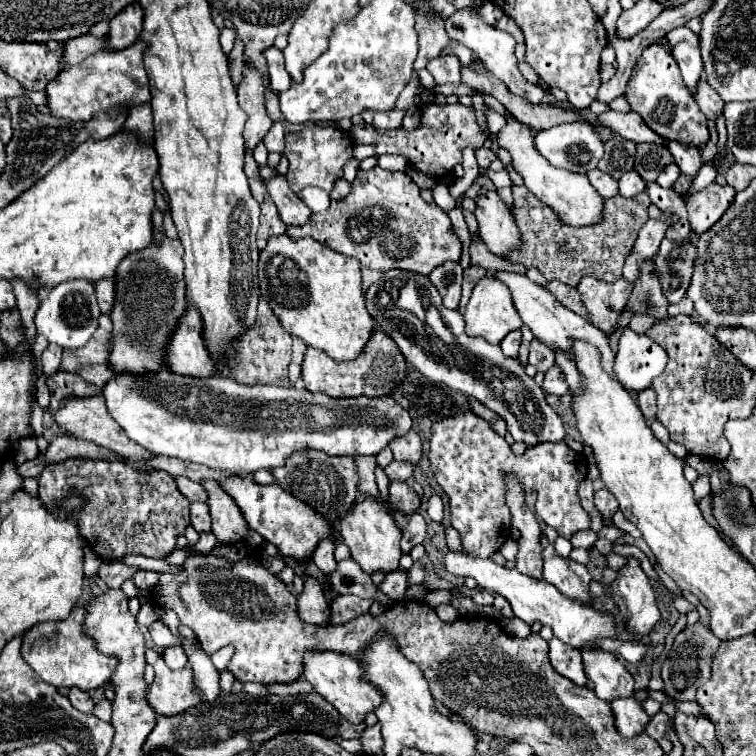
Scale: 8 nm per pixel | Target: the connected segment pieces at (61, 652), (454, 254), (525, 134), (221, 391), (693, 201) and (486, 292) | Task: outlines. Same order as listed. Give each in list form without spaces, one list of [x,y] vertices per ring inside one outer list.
[[[74,608],[68,620],[62,622],[46,622],[36,624],[28,630],[22,644],[22,656],[32,666],[32,670],[50,686],[58,690],[70,690],[72,686],[88,692],[102,688],[110,682],[112,672],[118,664],[118,658],[104,656],[98,652],[94,640],[84,632],[84,616],[86,608]]]
[[[374,166],[372,170],[364,172],[358,170],[358,176],[350,184],[350,194],[342,200],[332,200],[330,208],[320,214],[310,214],[308,222],[304,226],[288,226],[286,234],[292,240],[310,236],[316,242],[332,248],[334,252],[340,252],[344,256],[356,256],[362,264],[362,288],[368,290],[370,284],[378,282],[384,270],[400,268],[416,274],[428,276],[434,266],[446,262],[446,260],[460,260],[460,242],[450,234],[450,218],[446,218],[446,212],[436,202],[424,202],[420,196],[420,188],[412,182],[412,178],[406,172],[390,172],[382,170],[380,166]]]
[[[512,114],[506,116],[506,126],[496,134],[498,148],[504,148],[512,156],[514,170],[524,178],[524,186],[530,188],[542,202],[552,206],[556,214],[564,220],[568,226],[590,226],[594,222],[602,220],[602,198],[600,194],[590,186],[588,178],[582,174],[574,174],[570,170],[554,168],[542,154],[538,154],[532,138],[532,128],[528,124],[518,122]]]
[[[162,370],[162,372],[152,372],[146,374],[142,378],[134,378],[132,374],[114,374],[112,380],[106,384],[106,390],[102,392],[102,396],[106,398],[106,406],[110,416],[122,426],[122,430],[126,432],[126,436],[130,440],[134,440],[136,444],[144,446],[146,450],[154,452],[154,454],[164,454],[164,456],[172,456],[172,458],[180,458],[184,462],[196,462],[196,464],[204,464],[212,470],[226,470],[232,474],[254,474],[258,470],[272,470],[276,466],[284,466],[286,460],[294,454],[294,452],[304,452],[304,450],[318,450],[324,452],[328,456],[376,456],[380,450],[384,450],[394,438],[404,436],[410,428],[412,428],[412,418],[410,414],[392,398],[382,396],[382,398],[368,398],[368,396],[358,396],[358,398],[330,398],[326,394],[312,394],[308,390],[298,390],[298,388],[276,388],[276,386],[246,386],[240,382],[234,382],[228,376],[210,376],[210,378],[192,378],[192,376],[180,376],[174,374],[170,370]]]
[[[712,182],[700,192],[686,196],[686,208],[688,208],[688,220],[696,234],[706,232],[712,224],[718,222],[718,218],[728,210],[730,202],[734,200],[736,190],[732,190],[728,184],[720,186],[718,182]]]
[[[484,276],[478,280],[478,284],[472,290],[470,302],[466,306],[464,320],[466,320],[468,336],[480,336],[490,344],[500,344],[508,332],[518,330],[522,326],[522,320],[518,318],[518,312],[514,310],[514,304],[510,298],[510,290],[506,290],[506,286],[502,286],[502,282],[498,282],[494,276]]]

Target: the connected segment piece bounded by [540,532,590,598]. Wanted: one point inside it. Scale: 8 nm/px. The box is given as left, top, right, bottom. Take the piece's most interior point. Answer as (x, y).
(571, 578)

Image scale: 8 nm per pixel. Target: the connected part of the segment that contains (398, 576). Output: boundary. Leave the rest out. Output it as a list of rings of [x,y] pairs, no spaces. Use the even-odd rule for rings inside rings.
[[[396,570],[394,574],[386,574],[384,582],[380,584],[380,590],[386,592],[392,600],[404,598],[406,588],[408,588],[408,572],[406,570]]]

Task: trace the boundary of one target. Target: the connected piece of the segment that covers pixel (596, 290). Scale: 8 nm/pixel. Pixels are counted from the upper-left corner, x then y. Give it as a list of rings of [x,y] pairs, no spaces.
[[[588,276],[578,284],[578,292],[590,312],[590,322],[612,334],[616,318],[632,294],[632,286],[630,282],[622,282],[622,278],[616,282],[604,282]]]

